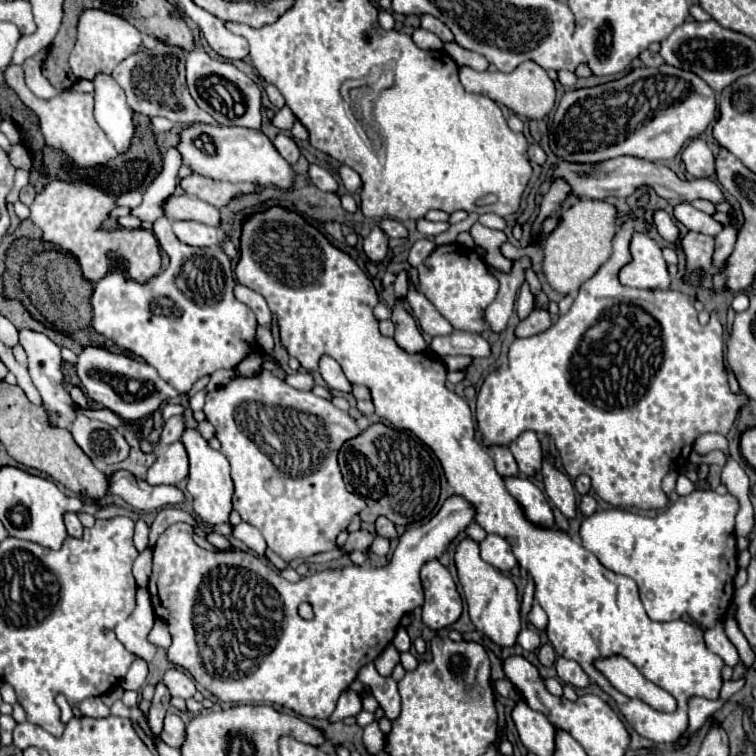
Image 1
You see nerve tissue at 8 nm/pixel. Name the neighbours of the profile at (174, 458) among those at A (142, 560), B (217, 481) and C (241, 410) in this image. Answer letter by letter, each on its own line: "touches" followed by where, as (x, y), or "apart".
A: apart
B: touches (187, 459)
C: apart

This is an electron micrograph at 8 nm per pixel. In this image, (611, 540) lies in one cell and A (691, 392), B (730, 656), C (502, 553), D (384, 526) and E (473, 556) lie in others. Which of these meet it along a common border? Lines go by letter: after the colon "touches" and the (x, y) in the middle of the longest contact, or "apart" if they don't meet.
A: touches (617, 507)
B: touches (714, 624)
C: apart
D: apart
E: apart

